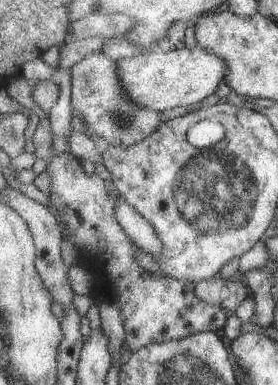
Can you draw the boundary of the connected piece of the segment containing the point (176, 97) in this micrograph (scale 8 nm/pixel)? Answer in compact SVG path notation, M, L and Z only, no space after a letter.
M196 44L194 48L186 46L182 50L162 52L154 50L144 56L136 55L118 61L122 86L134 104L150 108L154 112L166 112L178 106L200 104L204 98L212 96L224 82L228 64L222 56L210 54L206 48Z

